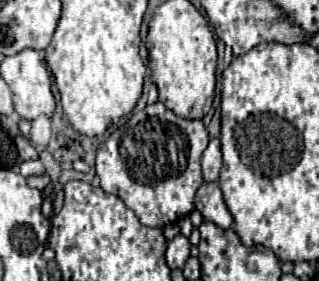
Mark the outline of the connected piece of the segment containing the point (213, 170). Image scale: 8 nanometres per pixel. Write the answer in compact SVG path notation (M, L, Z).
M210 139L206 151L202 153L202 175L206 181L216 181L222 167L222 151L220 139Z

